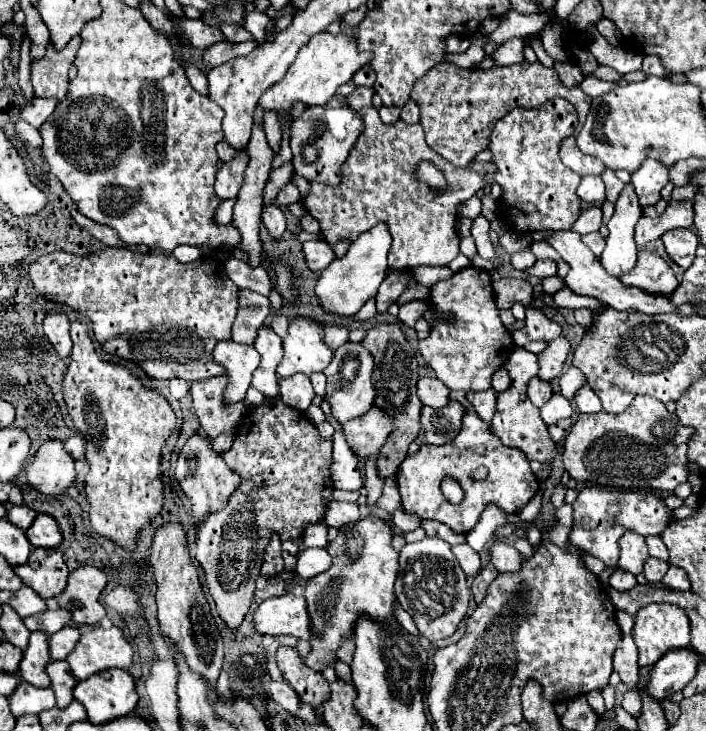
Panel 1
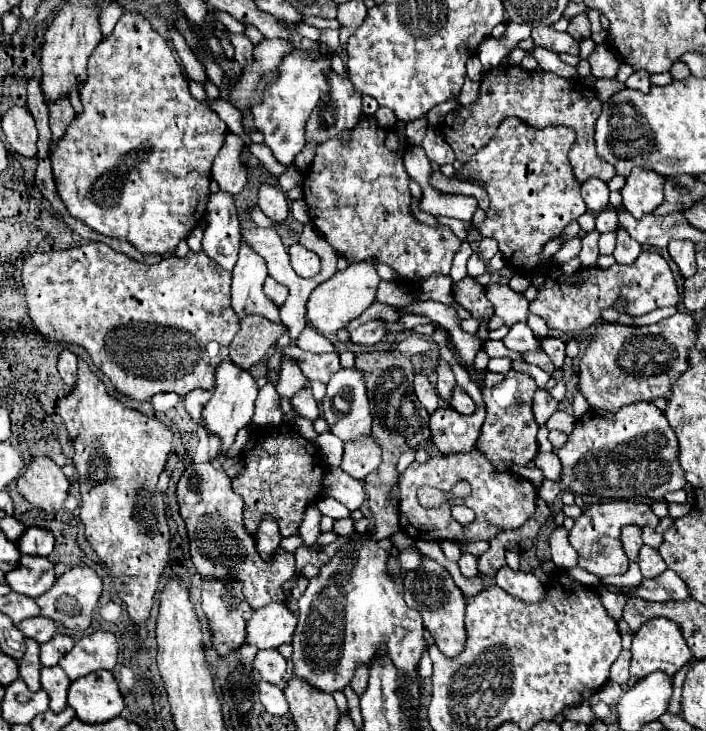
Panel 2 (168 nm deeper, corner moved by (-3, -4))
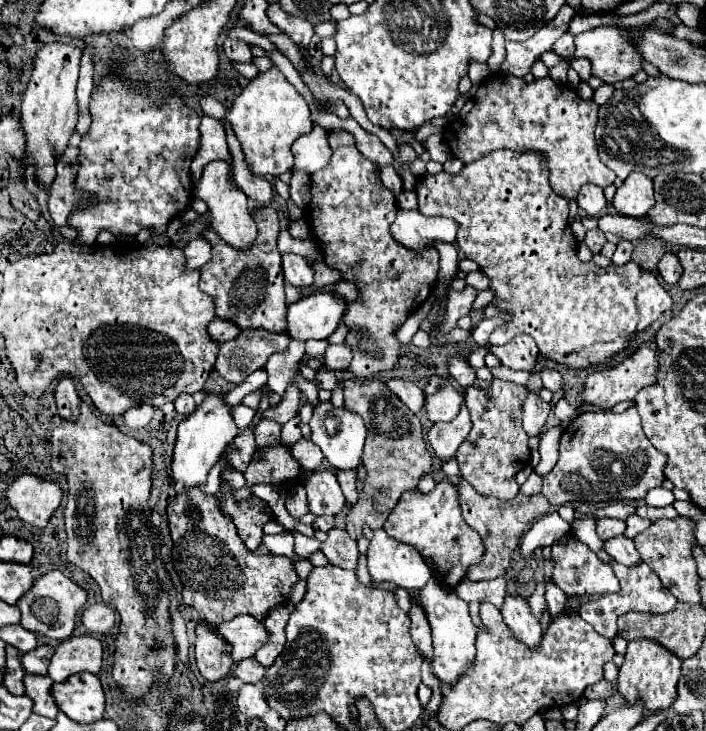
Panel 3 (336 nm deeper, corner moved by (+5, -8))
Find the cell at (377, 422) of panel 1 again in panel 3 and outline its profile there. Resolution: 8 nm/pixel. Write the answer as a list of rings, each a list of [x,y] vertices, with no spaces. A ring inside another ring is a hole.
[[[345,469],[343,473],[335,473],[337,481],[343,489],[347,505],[355,505],[357,501],[357,469]]]

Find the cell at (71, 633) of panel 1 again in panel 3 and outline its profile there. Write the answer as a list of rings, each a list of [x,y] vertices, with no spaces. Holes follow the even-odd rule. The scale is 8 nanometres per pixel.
[[[41,645],[41,647],[35,647],[33,651],[25,653],[25,655],[21,657],[21,663],[23,663],[25,671],[27,671],[27,673],[35,673],[35,675],[45,675],[53,651],[55,651],[55,649],[53,649],[51,645]]]

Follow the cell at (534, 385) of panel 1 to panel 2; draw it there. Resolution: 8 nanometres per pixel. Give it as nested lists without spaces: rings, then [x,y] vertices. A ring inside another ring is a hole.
[[[537,389],[533,397],[533,415],[537,425],[545,425],[545,421],[557,411],[557,401],[545,389]]]

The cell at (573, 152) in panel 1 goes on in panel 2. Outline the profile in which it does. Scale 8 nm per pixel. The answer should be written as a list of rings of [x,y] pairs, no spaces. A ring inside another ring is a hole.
[[[499,65],[483,73],[479,101],[469,107],[457,107],[455,111],[451,111],[445,123],[441,125],[441,133],[445,135],[447,143],[453,147],[457,159],[465,161],[465,157],[473,155],[475,151],[487,145],[487,141],[495,135],[499,123],[507,117],[517,117],[533,129],[563,125],[573,129],[577,137],[569,155],[573,177],[579,183],[591,177],[597,177],[601,181],[611,181],[611,177],[615,175],[615,167],[605,159],[601,159],[595,151],[593,133],[595,133],[595,121],[599,113],[601,113],[601,101],[597,99],[595,91],[579,79],[563,79],[545,71],[525,71],[513,65],[509,67]]]

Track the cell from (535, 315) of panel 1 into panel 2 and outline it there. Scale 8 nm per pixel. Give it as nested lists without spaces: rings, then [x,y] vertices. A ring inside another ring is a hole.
[[[547,337],[547,339],[541,341],[541,347],[549,355],[549,359],[553,361],[555,369],[561,369],[563,367],[563,359],[565,359],[565,343],[561,339]]]

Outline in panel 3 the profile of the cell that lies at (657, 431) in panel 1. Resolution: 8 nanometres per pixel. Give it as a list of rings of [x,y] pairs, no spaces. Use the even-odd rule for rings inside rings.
[[[635,405],[627,407],[623,413],[585,411],[579,413],[563,431],[559,461],[543,477],[541,493],[551,505],[645,499],[651,489],[663,485],[665,463],[667,457],[647,441]]]

